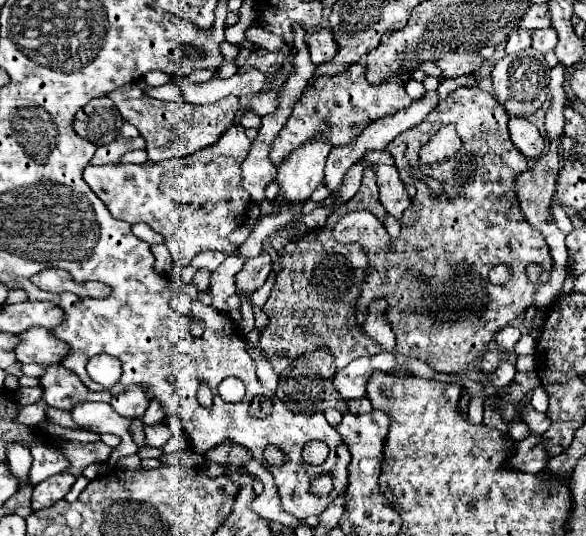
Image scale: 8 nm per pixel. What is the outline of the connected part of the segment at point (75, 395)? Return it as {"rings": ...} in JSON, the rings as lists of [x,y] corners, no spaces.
{"rings":[[[50,365],[46,373],[40,377],[40,383],[44,387],[44,399],[48,401],[48,405],[66,409],[66,411],[70,411],[70,407],[80,401],[106,401],[108,403],[112,399],[112,393],[106,389],[100,393],[88,391],[88,387],[84,387],[84,383],[80,383],[80,379],[72,375],[72,371],[60,365]]]}

